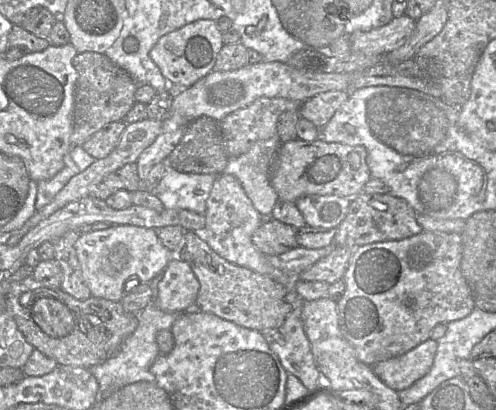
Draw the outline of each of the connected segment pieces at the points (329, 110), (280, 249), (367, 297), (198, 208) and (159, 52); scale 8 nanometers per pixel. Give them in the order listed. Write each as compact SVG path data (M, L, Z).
M334 90L317 94L301 104L300 117L311 121L321 129L325 126L340 106L349 98L350 91Z
M264 217L252 236L252 242L265 255L279 255L299 246L297 230L273 218Z
M422 231L419 234L402 240L382 241L355 247L347 270L342 278L346 289L342 298L337 302L337 309L341 334L354 348L357 358L361 362L372 366L377 362L400 356L430 339L430 334L436 325L453 322L468 316L476 305L470 284L461 271L461 259L462 236L458 233Z
M167 165L165 175L153 193L166 209L182 208L205 215L207 199L217 176L182 173Z
M200 19L163 35L151 48L149 56L168 83L189 87L214 71L217 55L224 43L216 21Z

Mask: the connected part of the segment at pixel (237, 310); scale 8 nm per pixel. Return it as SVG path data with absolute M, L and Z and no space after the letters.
M185 230L183 244L175 256L190 265L200 283L195 302L198 310L260 332L271 328L279 329L292 311L290 292L283 285L222 258L202 238L202 232Z

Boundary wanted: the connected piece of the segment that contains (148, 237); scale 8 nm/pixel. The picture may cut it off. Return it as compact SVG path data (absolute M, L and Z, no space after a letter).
M112 225L106 230L83 233L76 242L76 252L92 296L114 302L121 302L124 296L133 292L139 285L150 283L164 271L174 256L159 240L157 230L134 225Z

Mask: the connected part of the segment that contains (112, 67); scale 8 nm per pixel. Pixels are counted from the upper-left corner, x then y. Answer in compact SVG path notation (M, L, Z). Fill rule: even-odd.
M77 53L72 64L77 72L74 89L73 125L70 137L72 146L82 146L92 135L112 122L123 121L135 101L138 85L121 67L105 54Z

